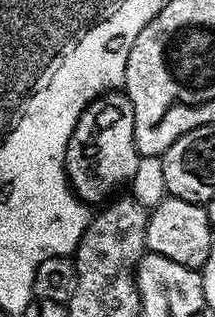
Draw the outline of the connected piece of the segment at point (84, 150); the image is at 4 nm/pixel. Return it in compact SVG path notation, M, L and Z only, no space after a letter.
M111 90L97 96L80 114L66 147L66 178L74 195L87 206L109 201L117 188L133 181L139 159L134 145L132 102L125 91Z

